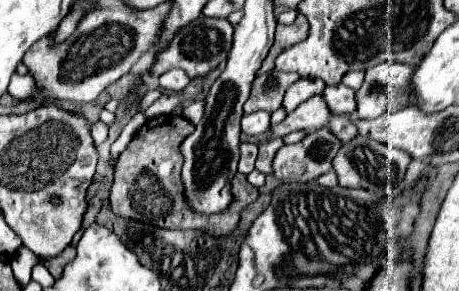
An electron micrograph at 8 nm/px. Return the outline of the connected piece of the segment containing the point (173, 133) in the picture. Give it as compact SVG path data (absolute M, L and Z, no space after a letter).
M174 114L152 118L136 132L136 136L120 154L116 164L114 184L110 188L110 208L114 214L126 220L152 224L156 228L178 228L178 230L200 228L208 230L214 236L228 236L236 228L240 210L258 198L258 190L246 180L244 174L234 176L232 180L234 202L222 214L212 214L202 218L200 214L188 210L186 200L182 198L182 180L180 180L182 154L178 152L178 146L192 132L194 126L184 116L174 116Z

